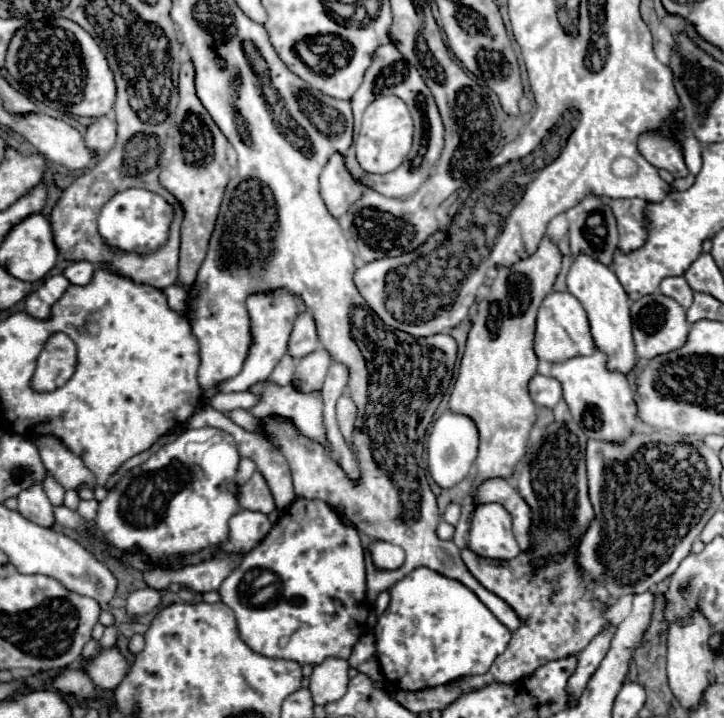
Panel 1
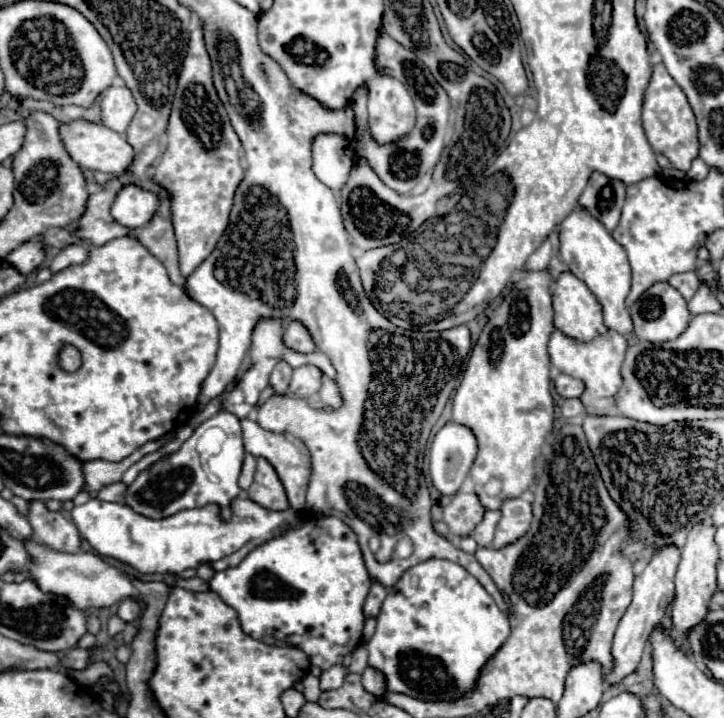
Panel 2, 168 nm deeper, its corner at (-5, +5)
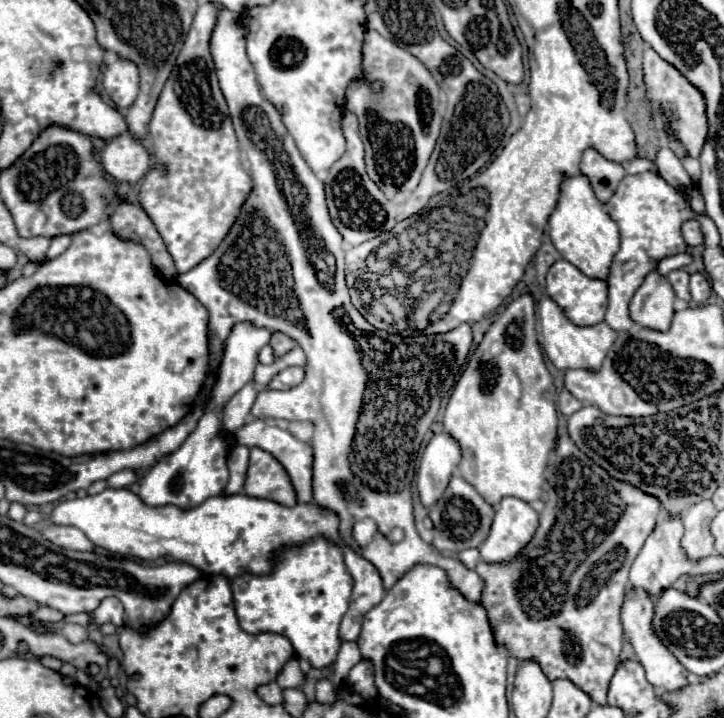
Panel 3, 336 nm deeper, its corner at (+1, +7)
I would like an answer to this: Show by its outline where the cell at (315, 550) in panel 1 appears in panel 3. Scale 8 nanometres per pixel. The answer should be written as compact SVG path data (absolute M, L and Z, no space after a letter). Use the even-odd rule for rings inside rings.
M315 538L303 548L289 548L277 560L273 574L267 574L267 576L243 574L231 582L231 588L233 588L237 618L243 630L251 634L253 632L277 632L277 634L287 636L293 644L295 654L299 658L309 660L311 666L315 668L323 668L335 662L337 652L341 648L339 624L341 624L343 614L349 608L349 598L351 598L351 588L353 588L353 580L345 570L343 552L339 546L329 544L327 540Z

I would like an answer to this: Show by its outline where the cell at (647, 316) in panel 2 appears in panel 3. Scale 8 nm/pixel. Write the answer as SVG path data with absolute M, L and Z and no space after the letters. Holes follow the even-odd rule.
M649 272L629 304L631 318L645 328L657 328L663 332L669 328L675 312L673 300L675 292L667 278L657 272Z

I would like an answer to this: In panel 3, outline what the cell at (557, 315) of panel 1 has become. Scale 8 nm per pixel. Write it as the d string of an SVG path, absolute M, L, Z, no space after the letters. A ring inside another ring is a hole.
M563 258L557 260L547 272L547 294L553 296L553 300L557 300L557 304L561 304L561 308L565 308L565 314L577 326L593 326L605 318L607 282L585 276L579 268L575 268L571 262L567 262Z

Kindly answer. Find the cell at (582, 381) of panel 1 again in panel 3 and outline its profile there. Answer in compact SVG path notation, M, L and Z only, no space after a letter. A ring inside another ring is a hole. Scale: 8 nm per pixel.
M549 296L539 300L537 304L537 316L541 320L541 336L543 336L543 350L559 370L569 368L599 368L603 364L603 358L607 356L609 348L613 346L613 340L617 338L617 332L609 328L605 322L599 322L595 326L577 326L573 324L563 308Z

